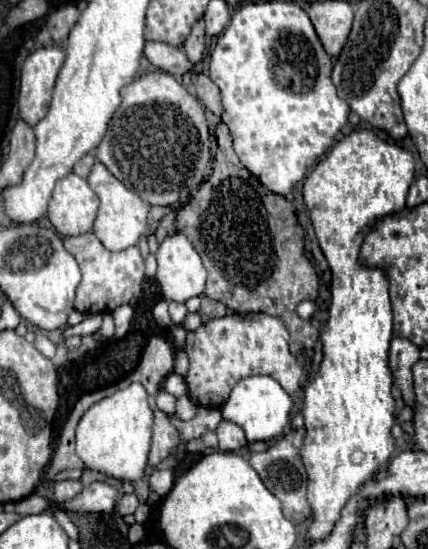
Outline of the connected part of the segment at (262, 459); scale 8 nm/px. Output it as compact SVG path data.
M293 430L293 432L285 434L273 446L269 446L265 452L255 452L255 454L249 456L251 466L257 470L263 484L267 486L267 490L271 490L281 500L285 518L295 522L295 524L303 522L311 516L311 508L309 508L309 502L307 502L307 474L305 474L301 456L299 456L303 436L305 436L305 430Z

